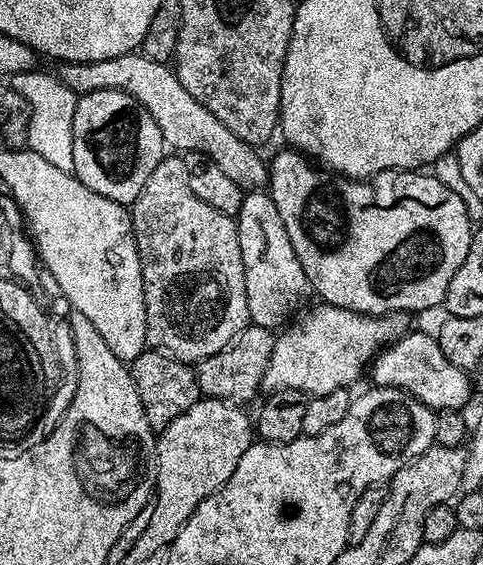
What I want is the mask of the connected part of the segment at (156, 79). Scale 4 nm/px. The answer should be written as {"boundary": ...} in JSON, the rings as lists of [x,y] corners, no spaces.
{"boundary":[[[138,52],[126,53],[104,61],[68,61],[58,66],[57,76],[75,94],[92,93],[98,89],[124,89],[131,93],[143,106],[149,115],[161,127],[164,146],[175,151],[188,153],[204,153],[233,179],[244,191],[259,191],[268,184],[269,165],[266,160],[259,158],[260,150],[254,145],[245,143],[209,111],[177,79],[174,68],[170,64],[154,61],[140,55]]]}

